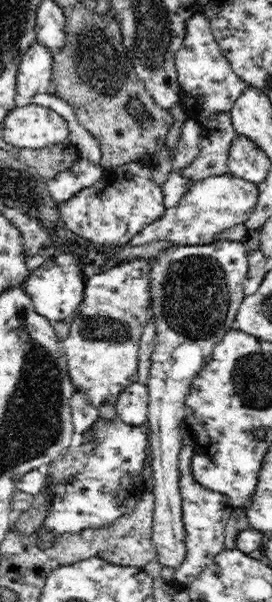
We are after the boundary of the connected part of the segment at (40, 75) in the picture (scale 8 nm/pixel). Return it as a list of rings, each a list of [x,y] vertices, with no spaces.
[[[35,41],[23,54],[17,70],[17,93],[22,98],[51,92],[53,55],[42,43]]]

